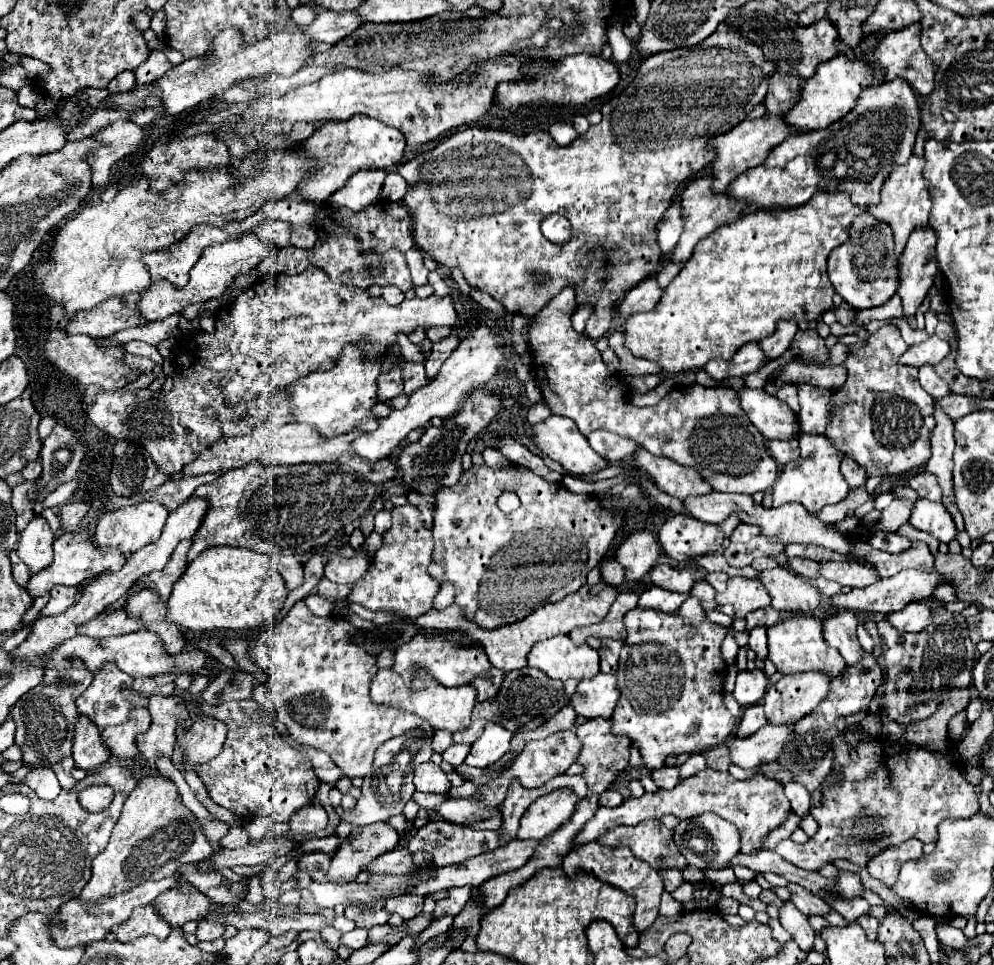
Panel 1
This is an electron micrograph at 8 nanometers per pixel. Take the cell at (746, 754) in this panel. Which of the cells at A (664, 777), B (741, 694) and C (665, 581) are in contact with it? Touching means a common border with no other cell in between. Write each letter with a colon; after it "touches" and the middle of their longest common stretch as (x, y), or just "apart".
A: apart
B: apart
C: apart

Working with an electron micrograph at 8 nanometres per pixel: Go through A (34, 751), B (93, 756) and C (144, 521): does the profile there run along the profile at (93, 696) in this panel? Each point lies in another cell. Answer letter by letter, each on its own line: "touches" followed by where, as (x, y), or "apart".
A: touches (81, 694)
B: touches (91, 721)
C: apart

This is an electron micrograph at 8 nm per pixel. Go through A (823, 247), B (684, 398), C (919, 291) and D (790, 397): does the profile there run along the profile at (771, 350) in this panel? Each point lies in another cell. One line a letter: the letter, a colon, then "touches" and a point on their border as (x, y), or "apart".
A: touches (776, 328)
B: apart
C: apart
D: apart

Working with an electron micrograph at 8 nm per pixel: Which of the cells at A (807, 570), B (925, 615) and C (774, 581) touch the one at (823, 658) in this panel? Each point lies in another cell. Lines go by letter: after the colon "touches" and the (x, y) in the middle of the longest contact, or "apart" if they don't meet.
A: apart
B: apart
C: touches (798, 611)

